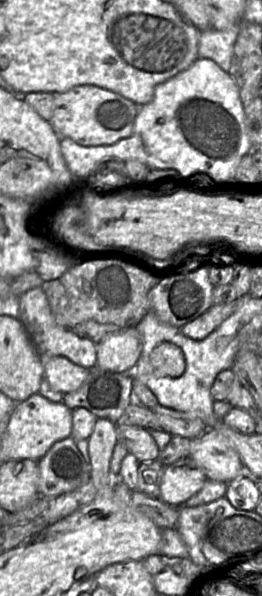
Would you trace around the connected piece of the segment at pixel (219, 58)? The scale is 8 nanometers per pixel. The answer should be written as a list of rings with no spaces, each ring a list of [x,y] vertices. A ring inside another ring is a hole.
[[[239,24],[225,30],[214,28],[201,31],[199,34],[199,58],[207,58],[217,63],[226,72],[231,65],[234,44],[239,34]]]

